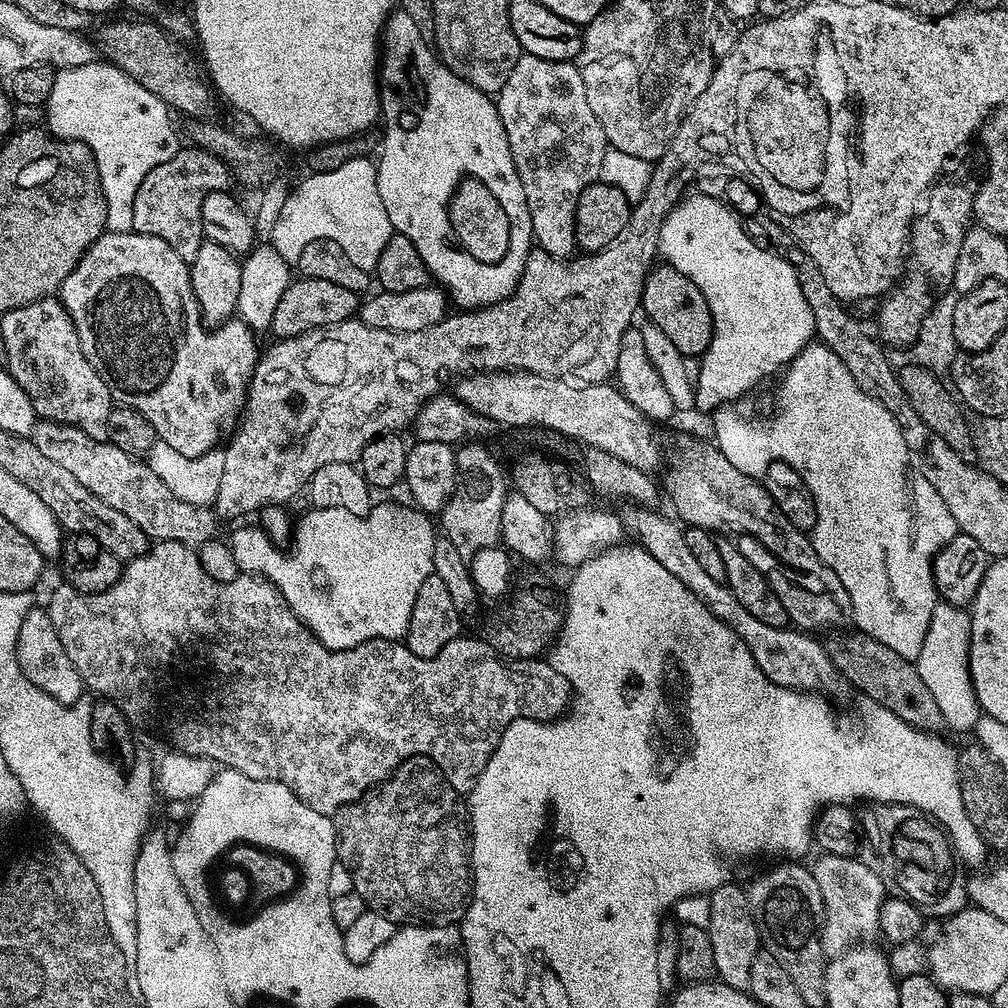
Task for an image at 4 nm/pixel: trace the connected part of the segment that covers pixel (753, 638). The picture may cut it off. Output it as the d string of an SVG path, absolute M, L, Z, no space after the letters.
M644 506L639 510L640 516L623 517L623 527L627 531L629 528L640 539L637 540L639 547L646 549L659 564L666 566L666 570L670 570L670 574L681 580L710 611L731 626L736 637L750 650L762 674L770 678L770 682L774 682L779 688L795 688L806 692L824 690L820 688L831 682L834 669L827 647L821 641L819 644L815 635L793 630L791 627L775 628L766 626L766 622L758 622L758 618L754 618L754 614L750 614L750 610L746 610L746 606L742 606L742 602L734 598L727 586L714 582L714 578L710 578L710 574L702 570L701 564L686 546L686 538L679 527L676 529L666 517L651 512L651 507Z

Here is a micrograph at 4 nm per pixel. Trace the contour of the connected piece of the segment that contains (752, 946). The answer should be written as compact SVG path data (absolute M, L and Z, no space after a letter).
M726 882L713 892L707 893L706 897L710 908L706 927L710 934L710 946L714 946L716 976L726 986L747 989L750 982L750 966L754 966L754 958L762 950L760 931L754 922L748 893L743 887L739 888L732 882Z

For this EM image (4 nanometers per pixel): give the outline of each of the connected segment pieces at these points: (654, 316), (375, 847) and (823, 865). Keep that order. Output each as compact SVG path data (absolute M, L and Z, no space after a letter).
M667 266L653 267L644 279L644 295L642 312L652 319L651 323L685 358L699 358L712 341L712 315L710 306L706 306L706 298L702 298L702 290L686 274Z
M411 756L398 765L396 771L388 779L369 788L363 796L359 796L352 804L342 806L334 814L336 825L336 854L338 860L345 864L353 879L354 890L364 900L367 911L382 914L382 918L390 918L397 926L456 926L464 919L468 902L472 894L472 865L470 863L470 828L466 823L466 812L462 807L461 797L446 782L446 778L438 770L438 766L425 756Z
M827 854L817 857L817 860L810 864L810 871L814 882L818 882L818 890L824 903L822 931L818 936L818 944L825 953L839 954L853 943L851 940L859 932L874 937L879 933L880 911L886 899L886 884L881 876L874 874L874 870L867 868L859 858Z

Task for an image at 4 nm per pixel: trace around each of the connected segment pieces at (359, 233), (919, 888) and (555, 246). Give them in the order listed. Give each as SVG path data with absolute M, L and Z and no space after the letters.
M361 158L359 160L351 160L346 162L346 166L338 166L338 170L330 170L329 172L322 172L319 170L313 171L313 176L308 176L292 193L288 196L288 188L281 182L273 182L259 193L260 205L257 206L256 212L254 211L254 224L257 229L272 228L272 239L270 245L274 250L281 255L281 258L289 266L294 266L298 262L298 254L302 254L302 250L310 242L315 240L329 240L330 242L338 242L338 246L342 246L342 250L346 250L346 258L350 258L350 262L354 262L354 266L358 266L362 270L371 273L376 267L378 262L378 254L382 254L382 246L386 246L386 242L390 242L390 238L394 235L394 229L390 218L386 214L386 206L382 206L382 194L378 194L378 178L376 177L376 164L371 159Z
M876 804L875 807L865 808L868 809L864 813L859 813L858 824L868 824L868 834L872 835L872 844L878 849L882 877L891 887L892 884L896 887L893 889L899 895L905 900L911 900L929 917L940 915L943 917L944 904L948 907L949 913L961 912L963 908L969 907L968 882L965 873L960 873L962 865L958 855L952 849L952 841L948 839L948 833L939 824L908 804Z
M521 54L514 70L510 70L510 78L506 78L506 86L498 89L495 101L510 142L510 154L518 170L518 180L522 182L522 190L526 190L526 206L530 210L535 243L539 251L550 254L555 260L567 261L577 251L578 198L586 186L599 181L602 154L606 154L610 146L602 130L602 122L598 122L598 118L594 118L594 110L590 110L580 69L567 60L547 60Z

